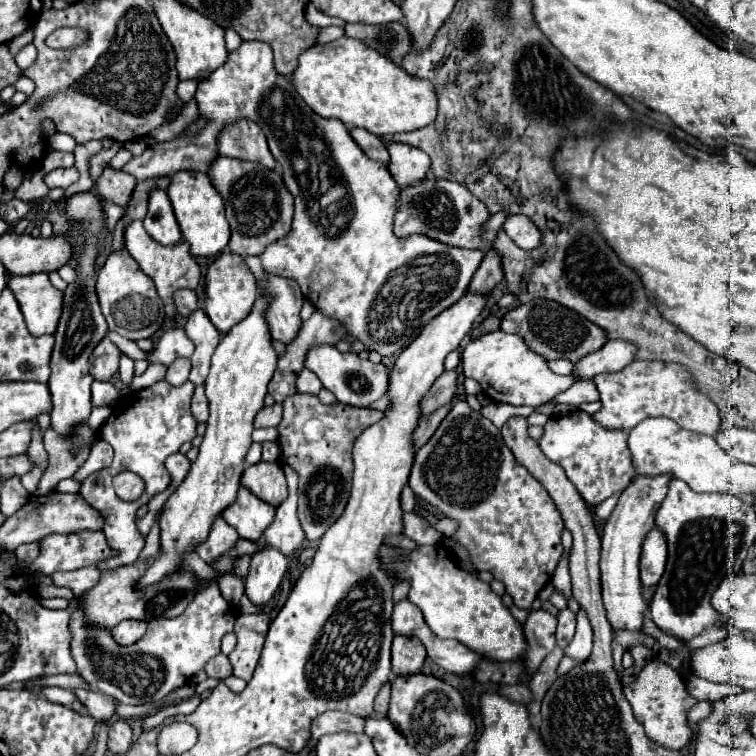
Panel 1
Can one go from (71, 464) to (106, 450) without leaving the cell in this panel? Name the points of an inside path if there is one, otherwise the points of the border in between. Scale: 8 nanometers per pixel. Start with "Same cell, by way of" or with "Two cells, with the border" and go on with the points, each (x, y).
Two cells, with the border (73, 478), (75, 472), (78, 469), (80, 469), (80, 467), (88, 460), (90, 451), (92, 450), (94, 443), (97, 443), (99, 440)

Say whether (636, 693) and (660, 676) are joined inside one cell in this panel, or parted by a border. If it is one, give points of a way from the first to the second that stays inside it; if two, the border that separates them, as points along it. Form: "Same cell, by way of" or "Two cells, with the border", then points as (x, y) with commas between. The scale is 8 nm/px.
Same cell, by way of (645, 681)

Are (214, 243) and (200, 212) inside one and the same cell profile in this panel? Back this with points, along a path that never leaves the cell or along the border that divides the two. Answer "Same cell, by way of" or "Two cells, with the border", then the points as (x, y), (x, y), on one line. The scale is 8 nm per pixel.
Same cell, by way of (195, 228)

